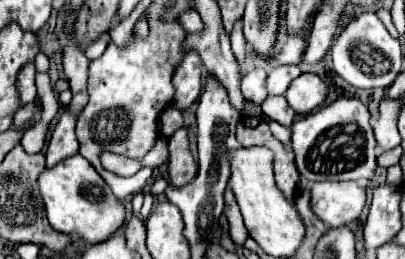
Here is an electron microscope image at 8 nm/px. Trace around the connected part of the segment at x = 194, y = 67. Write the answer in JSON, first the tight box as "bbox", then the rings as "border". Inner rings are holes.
{"bbox":[171,52,201,110],"border":[[[189,52],[185,54],[187,58],[183,58],[183,62],[175,68],[175,76],[171,78],[173,86],[175,86],[175,98],[173,98],[173,106],[177,110],[185,110],[189,108],[201,94],[201,58],[197,52]]]}

